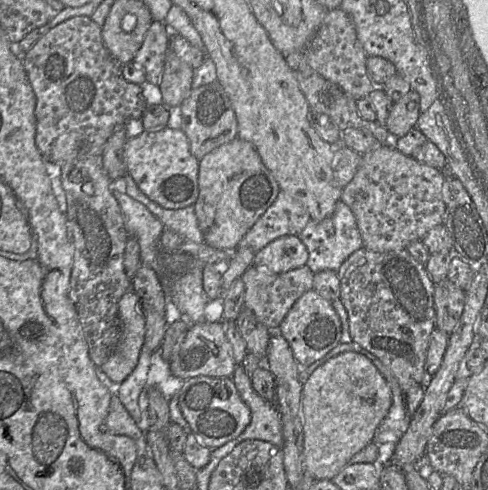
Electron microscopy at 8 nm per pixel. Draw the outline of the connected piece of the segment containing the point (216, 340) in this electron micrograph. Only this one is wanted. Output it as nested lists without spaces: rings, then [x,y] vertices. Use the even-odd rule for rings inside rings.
[[[201,321],[191,324],[177,353],[169,361],[171,373],[183,380],[196,376],[232,377],[236,367],[223,322]]]

